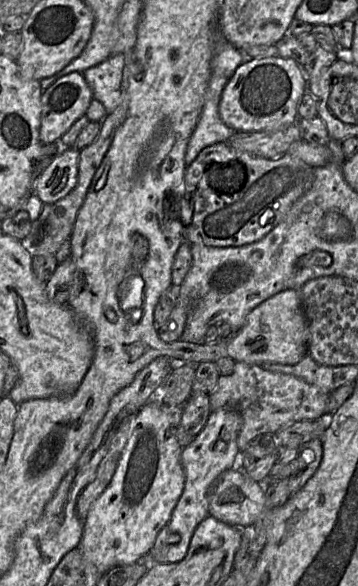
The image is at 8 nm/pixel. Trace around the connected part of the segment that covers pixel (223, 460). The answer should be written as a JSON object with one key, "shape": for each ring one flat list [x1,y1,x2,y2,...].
{"shape":[[225,408,211,410,204,428,188,446,183,448,181,461,185,486,168,523,169,530,178,534,180,540,175,544,166,544,156,557,149,553,144,558,154,563,175,563,184,559,195,529,209,516,208,494,211,485,222,472,237,466,239,459,237,438,241,426,242,417,237,411]]}

